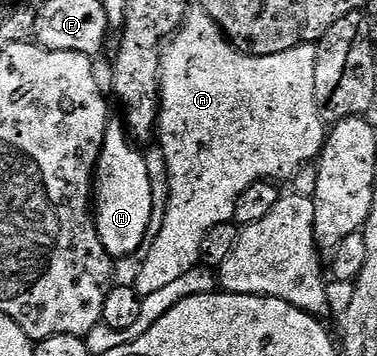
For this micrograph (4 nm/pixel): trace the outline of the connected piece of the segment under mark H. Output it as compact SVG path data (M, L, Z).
M108 120L105 143L95 169L93 216L97 235L113 259L127 257L139 248L142 250L153 229L151 216L155 213L155 189L151 186L151 169L138 148L140 146L129 136L122 120Z

